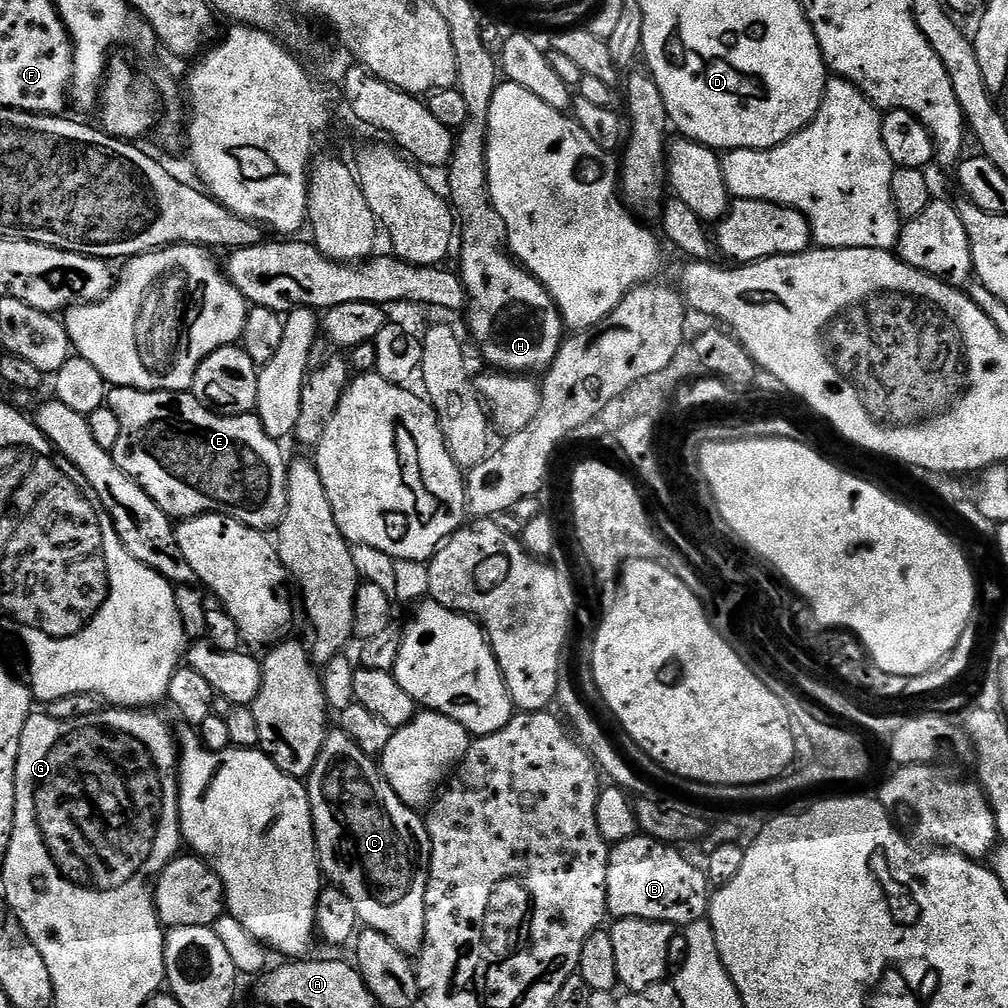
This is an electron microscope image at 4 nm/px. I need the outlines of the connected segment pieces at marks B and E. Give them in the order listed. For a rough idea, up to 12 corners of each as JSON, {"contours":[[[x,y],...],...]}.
{"contours":[[[637,834],[611,845],[616,920],[687,926],[710,885],[679,847]],[[113,387],[112,456],[169,518],[275,529],[288,464],[259,416]]]}

